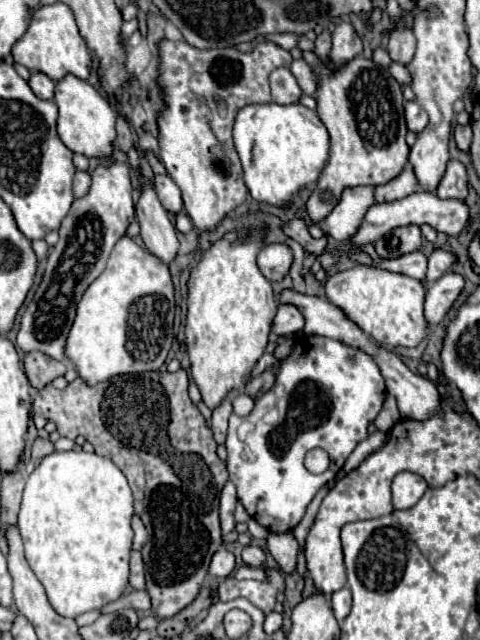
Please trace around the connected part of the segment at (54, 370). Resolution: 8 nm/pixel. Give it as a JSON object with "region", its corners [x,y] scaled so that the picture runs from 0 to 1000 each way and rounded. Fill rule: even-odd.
{"region":[[[60,548],[48,561],[52,567],[52,586],[73,608],[90,608],[98,598],[106,598],[115,589],[135,586],[135,567],[85,552],[85,548]]]}

